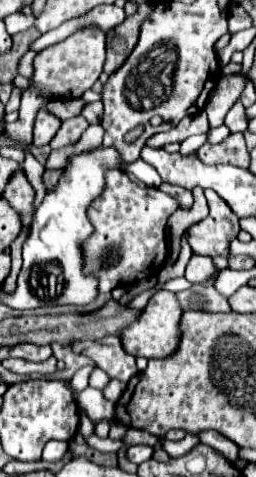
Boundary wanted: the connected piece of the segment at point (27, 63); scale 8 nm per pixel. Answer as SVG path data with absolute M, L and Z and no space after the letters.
M27 51L27 53L23 55L23 59L21 59L21 63L19 63L19 73L21 73L23 77L31 77L35 55L37 55L35 51Z

